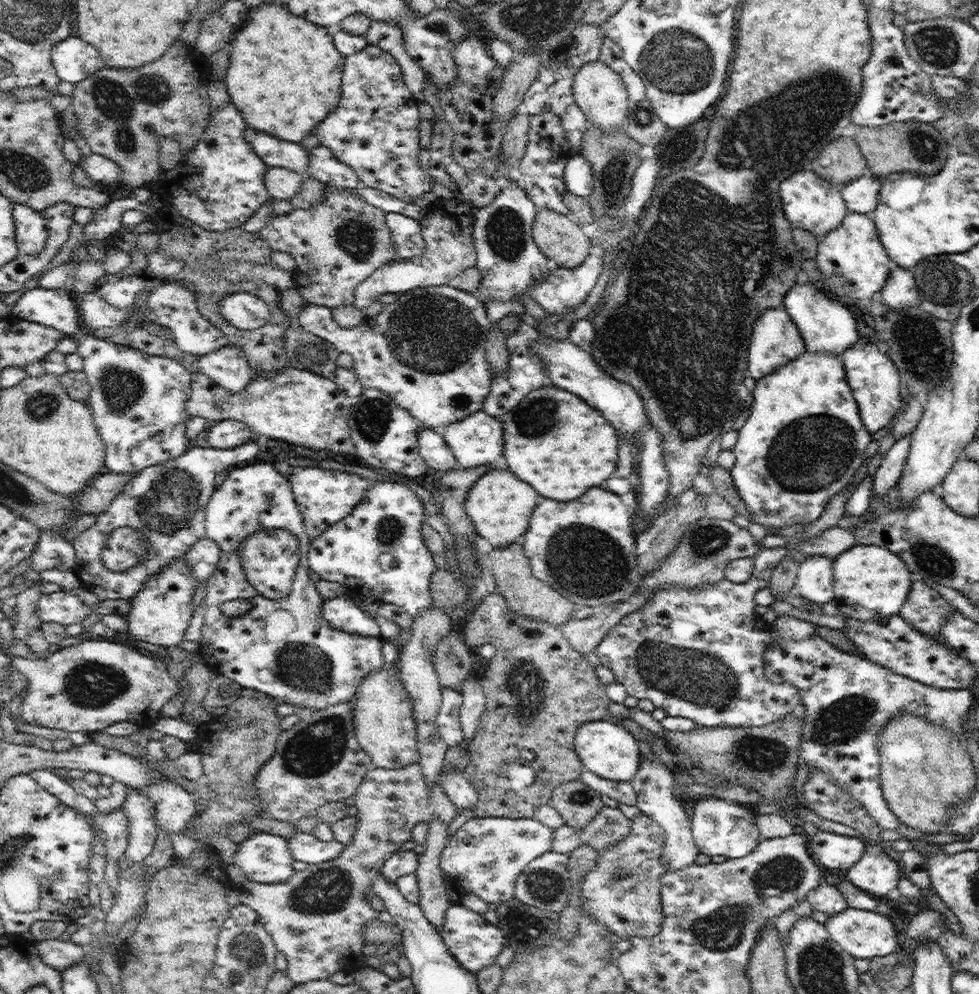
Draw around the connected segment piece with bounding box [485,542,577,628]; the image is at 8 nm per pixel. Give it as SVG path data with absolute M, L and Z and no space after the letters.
M513 542L513 544L504 547L486 546L485 548L494 562L491 572L497 580L496 590L499 590L514 612L530 620L548 622L559 628L573 617L572 612L577 607L576 604L533 575L529 558L525 555L522 545Z

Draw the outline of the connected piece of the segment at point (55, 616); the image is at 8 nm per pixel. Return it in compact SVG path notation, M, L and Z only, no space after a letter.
M66 590L42 593L36 609L42 622L59 622L67 627L81 623L91 612L78 595Z

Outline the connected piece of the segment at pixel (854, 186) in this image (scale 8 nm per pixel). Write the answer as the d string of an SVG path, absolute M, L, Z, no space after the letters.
M868 168L860 178L844 182L839 187L848 211L870 215L877 207L880 189L881 178L874 176Z

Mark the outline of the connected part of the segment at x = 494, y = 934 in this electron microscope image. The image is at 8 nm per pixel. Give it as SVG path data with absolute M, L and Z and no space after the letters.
M451 903L446 911L446 918L440 932L443 941L448 950L454 955L454 958L470 972L476 974L485 966L496 961L496 956L502 952L507 944L507 938L504 936L499 925L492 925L484 914L472 912L460 903Z

